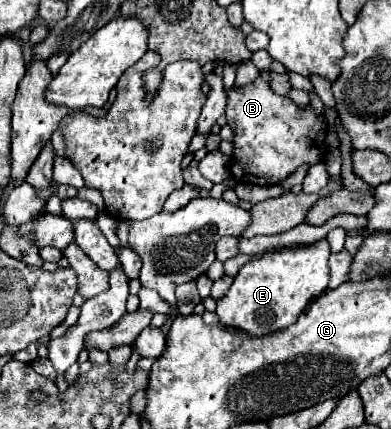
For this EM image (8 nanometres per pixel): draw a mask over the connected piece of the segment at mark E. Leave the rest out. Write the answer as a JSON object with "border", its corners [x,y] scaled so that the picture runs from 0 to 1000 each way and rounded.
{"border":[[[829,555],[767,578],[680,587],[670,601],[629,611],[604,639],[588,676],[558,699],[552,732],[563,751],[573,760],[614,765],[645,783],[696,779],[752,755],[767,727],[839,671],[839,597],[844,569]]]}

